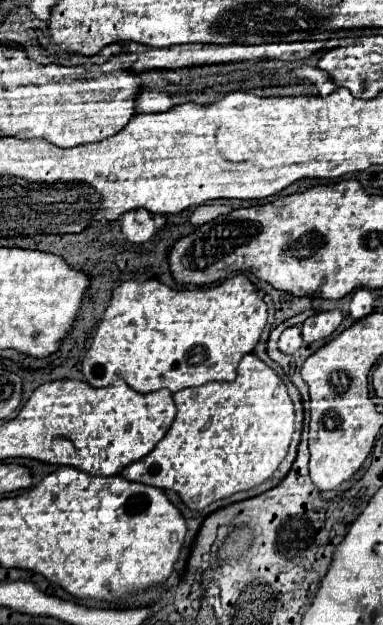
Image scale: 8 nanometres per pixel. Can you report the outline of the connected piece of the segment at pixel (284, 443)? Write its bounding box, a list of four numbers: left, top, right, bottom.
[122,354,294,510]

